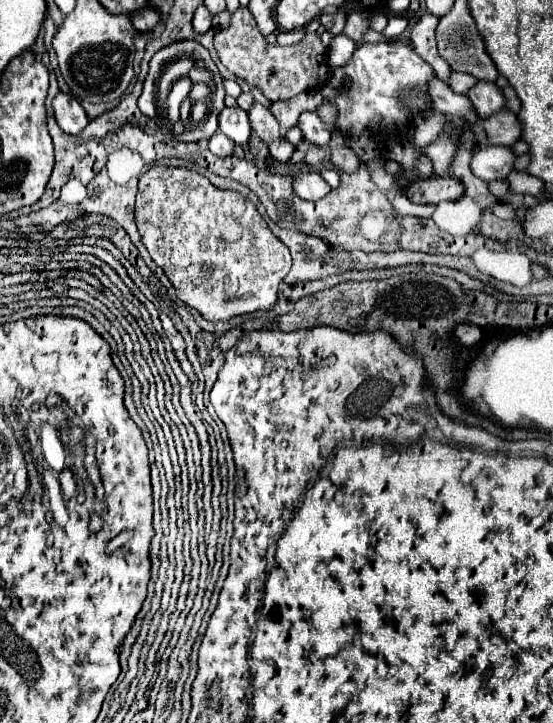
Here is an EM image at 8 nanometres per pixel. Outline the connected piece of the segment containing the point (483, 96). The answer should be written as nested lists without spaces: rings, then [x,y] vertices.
[[[479,81],[467,95],[473,103],[473,107],[477,109],[479,117],[481,119],[487,119],[491,117],[493,113],[501,113],[505,111],[505,97],[501,93],[501,89],[493,83],[485,83],[485,81]]]

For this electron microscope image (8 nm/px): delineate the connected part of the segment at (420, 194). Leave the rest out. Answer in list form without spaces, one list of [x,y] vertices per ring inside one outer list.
[[[451,177],[413,179],[405,195],[417,205],[437,205],[441,201],[457,201],[465,193],[463,185]]]

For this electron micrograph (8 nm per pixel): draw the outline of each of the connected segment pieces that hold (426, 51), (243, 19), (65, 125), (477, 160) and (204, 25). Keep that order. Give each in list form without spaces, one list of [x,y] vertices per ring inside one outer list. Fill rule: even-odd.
[[[425,13],[411,31],[411,43],[413,43],[415,51],[421,55],[421,59],[425,59],[435,69],[435,75],[443,83],[449,83],[449,77],[451,77],[453,69],[437,53],[437,41],[435,41],[435,27],[437,25],[439,25],[439,19],[435,15]]]
[[[239,7],[233,13],[231,27],[227,31],[215,33],[215,49],[217,49],[221,63],[233,75],[257,87],[271,103],[287,101],[311,89],[321,89],[329,73],[329,65],[325,59],[325,47],[317,33],[307,33],[299,43],[291,47],[269,45],[267,39],[259,33],[255,17],[251,15],[247,7]]]
[[[57,93],[57,97],[53,99],[53,111],[55,111],[57,125],[69,135],[77,135],[89,123],[85,109],[69,93]]]
[[[483,147],[471,159],[473,173],[483,181],[505,181],[515,171],[517,155],[509,147]]]
[[[205,5],[197,7],[195,17],[193,17],[193,29],[195,29],[197,33],[205,33],[205,31],[209,31],[209,29],[211,29],[211,19],[213,19],[213,15],[205,9]]]

